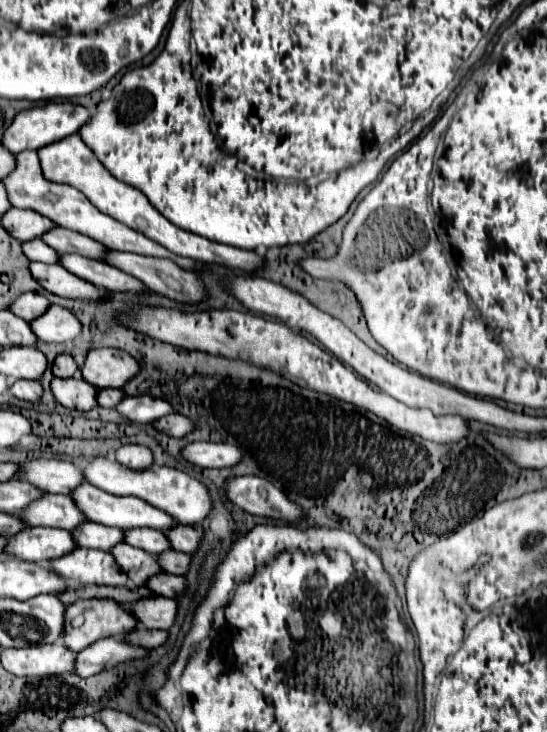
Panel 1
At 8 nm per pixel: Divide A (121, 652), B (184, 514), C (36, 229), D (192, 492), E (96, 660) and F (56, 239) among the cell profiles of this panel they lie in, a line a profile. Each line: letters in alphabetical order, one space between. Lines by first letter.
A E
B D
C
F

